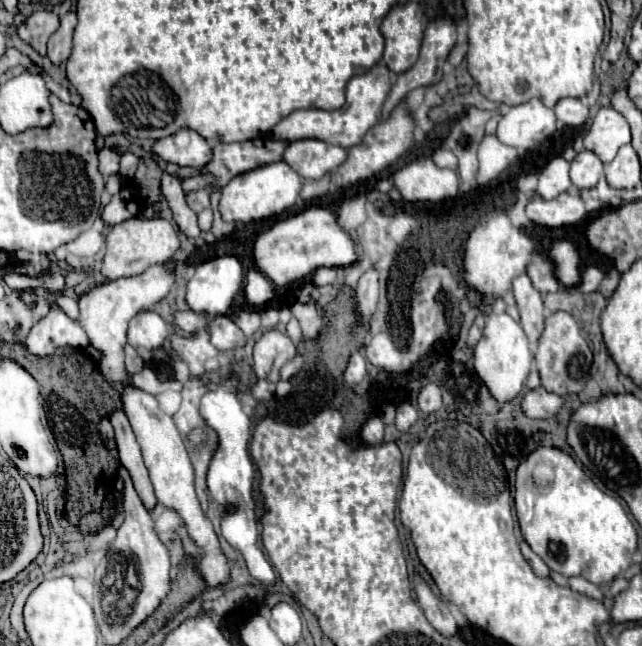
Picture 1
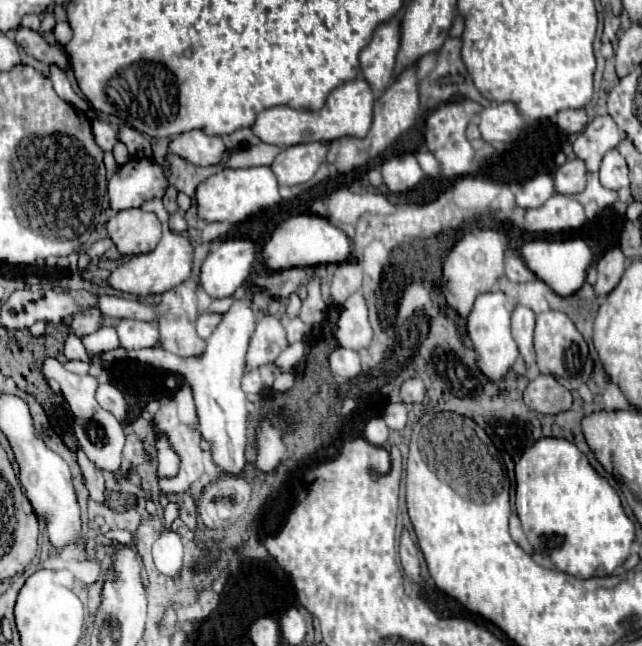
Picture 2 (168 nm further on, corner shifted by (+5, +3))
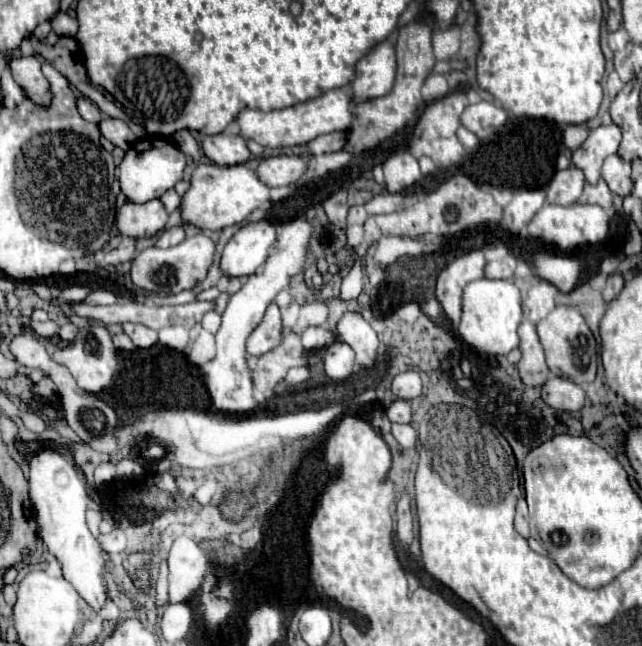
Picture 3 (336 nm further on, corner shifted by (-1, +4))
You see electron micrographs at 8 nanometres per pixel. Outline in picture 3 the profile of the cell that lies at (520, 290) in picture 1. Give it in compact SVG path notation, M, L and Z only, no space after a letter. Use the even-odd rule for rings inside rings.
M523 320L519 326L519 338L521 338L521 360L517 364L521 380L525 386L541 386L549 378L549 368L545 364L545 354L541 348L541 342L537 338L535 324L531 320Z

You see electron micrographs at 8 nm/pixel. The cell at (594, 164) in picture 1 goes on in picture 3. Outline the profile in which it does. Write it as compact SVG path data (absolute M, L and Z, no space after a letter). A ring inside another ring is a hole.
M569 166L567 170L559 170L549 188L547 188L547 200L553 204L575 204L583 192L585 186L585 178L583 172L575 166Z

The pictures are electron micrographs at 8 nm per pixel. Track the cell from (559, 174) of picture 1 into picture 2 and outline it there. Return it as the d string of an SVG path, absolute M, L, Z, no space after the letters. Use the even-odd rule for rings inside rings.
M537 175L535 179L521 185L515 195L515 205L521 209L541 207L553 195L553 177L551 175Z

